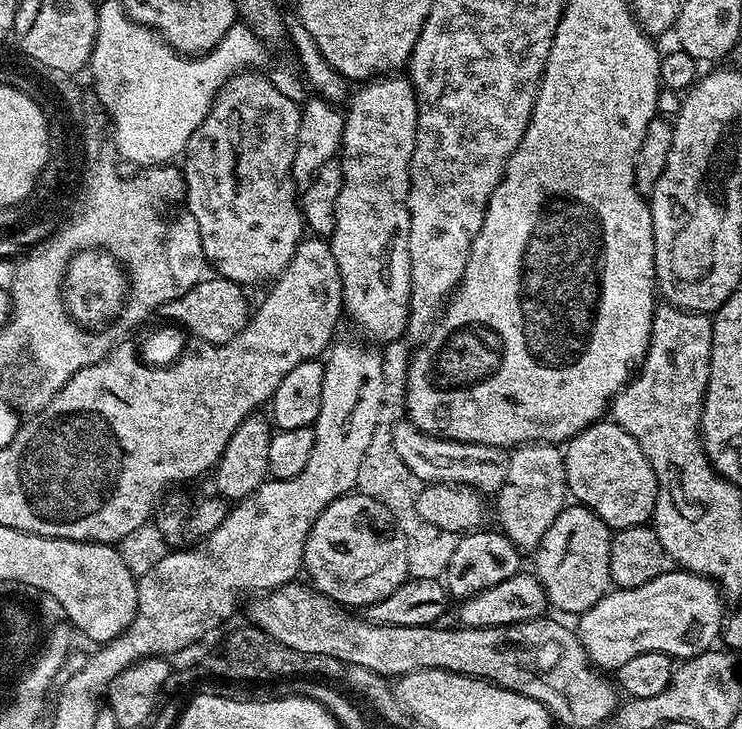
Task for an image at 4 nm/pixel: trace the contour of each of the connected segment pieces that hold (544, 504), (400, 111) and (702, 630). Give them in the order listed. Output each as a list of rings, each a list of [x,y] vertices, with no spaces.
[[[552,442],[521,444],[511,449],[506,482],[494,496],[496,514],[500,518],[499,531],[508,536],[521,553],[535,553],[542,542],[542,534],[550,530],[569,496],[563,451]]]
[[[384,74],[361,83],[360,88],[351,93],[346,101],[344,112],[344,146],[342,149],[344,177],[342,190],[338,193],[338,202],[334,206],[334,230],[330,237],[334,262],[338,262],[338,274],[342,274],[342,290],[344,291],[344,312],[352,315],[358,327],[364,328],[369,337],[380,342],[401,339],[408,330],[408,307],[410,306],[410,218],[408,217],[408,186],[410,184],[410,162],[414,154],[416,127],[418,126],[418,106],[411,80],[400,74]]]
[[[665,570],[658,578],[637,588],[616,588],[610,590],[590,610],[579,613],[578,635],[586,654],[592,663],[601,670],[615,670],[626,666],[630,658],[647,652],[661,652],[677,661],[689,660],[698,654],[709,651],[715,640],[719,641],[726,619],[725,597],[712,580],[693,572]]]

